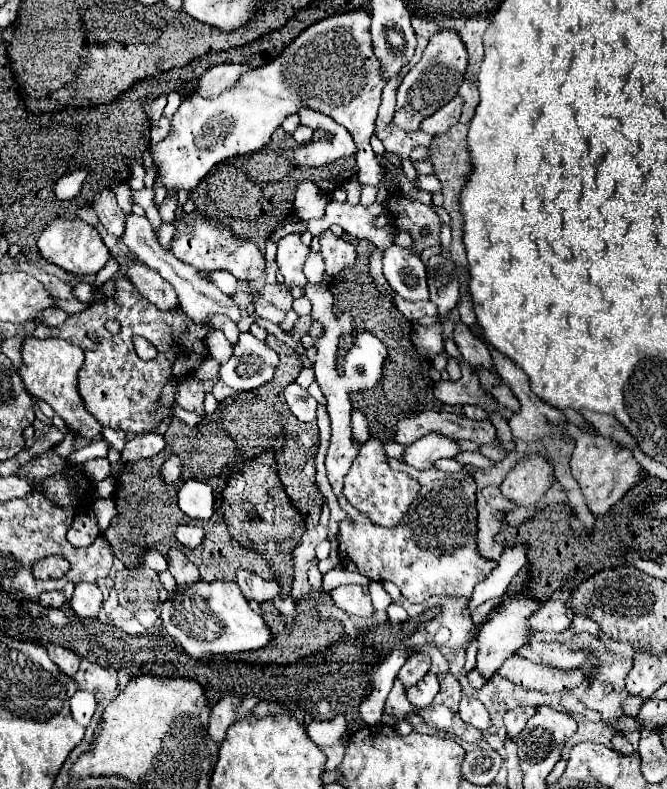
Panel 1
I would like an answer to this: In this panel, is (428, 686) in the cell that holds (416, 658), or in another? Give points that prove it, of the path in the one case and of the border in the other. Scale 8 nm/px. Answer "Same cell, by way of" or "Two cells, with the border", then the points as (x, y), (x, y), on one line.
Two cells, with the border (406, 690), (410, 689), (413, 685), (416, 685), (419, 681), (421, 681), (421, 679), (423, 679), (423, 677), (428, 672), (430, 672)

